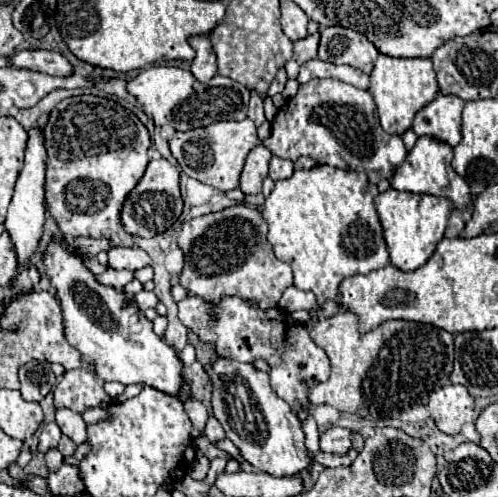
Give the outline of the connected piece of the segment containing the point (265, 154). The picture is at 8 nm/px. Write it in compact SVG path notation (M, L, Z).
M257 145L245 161L243 173L241 173L241 185L239 189L243 193L261 193L261 183L267 177L269 161L271 161L271 151L263 145Z

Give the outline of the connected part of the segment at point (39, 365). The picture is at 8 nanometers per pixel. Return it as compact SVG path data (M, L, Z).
M29 361L19 369L21 395L25 401L41 401L55 385L55 373L47 361Z

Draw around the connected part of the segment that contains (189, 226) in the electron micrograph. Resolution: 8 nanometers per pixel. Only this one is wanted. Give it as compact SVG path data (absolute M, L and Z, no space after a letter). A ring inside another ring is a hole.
M247 203L185 221L179 231L179 247L185 251L185 267L179 281L189 295L199 295L207 301L217 301L223 295L239 295L253 299L261 309L269 309L275 307L283 291L293 285L291 267L273 255L261 211Z

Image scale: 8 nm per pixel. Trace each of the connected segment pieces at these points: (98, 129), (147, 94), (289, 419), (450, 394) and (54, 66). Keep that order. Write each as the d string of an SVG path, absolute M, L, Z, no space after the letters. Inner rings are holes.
M79 95L57 103L57 107L49 115L43 133L47 143L45 195L47 195L49 211L57 221L61 233L67 237L79 237L79 235L89 235L95 239L107 237L111 239L111 247L131 247L133 235L125 233L125 229L121 227L119 213L127 193L139 183L149 163L147 149L151 147L151 141L139 117L127 111L125 107L121 107L117 101L97 97L97 95Z
M157 65L143 69L133 81L127 83L127 89L137 97L139 107L155 121L155 125L171 125L177 131L207 127L209 123L223 119L241 121L247 117L249 89L223 75L215 75L209 83L199 83L191 71Z
M227 361L227 369L207 367L213 385L213 415L223 425L227 437L241 449L241 457L247 459L255 469L277 477L291 477L309 465L309 453L305 449L305 435L301 421L279 399L271 385L269 373L257 371L251 363Z
M445 385L435 391L427 405L435 425L449 435L457 435L465 423L475 421L475 401L461 385Z
M21 51L11 59L11 65L17 69L29 69L29 71L39 71L45 75L55 75L55 77L69 77L73 75L73 65L55 51Z

